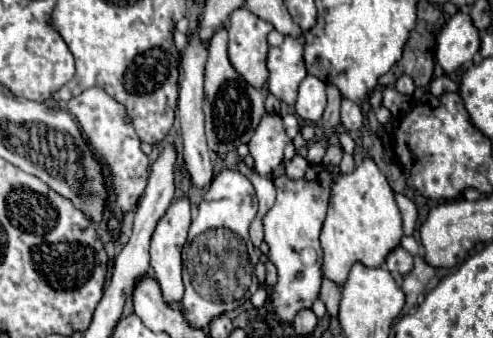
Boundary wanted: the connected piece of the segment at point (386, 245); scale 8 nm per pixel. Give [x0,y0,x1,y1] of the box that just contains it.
[321,158,403,286]

